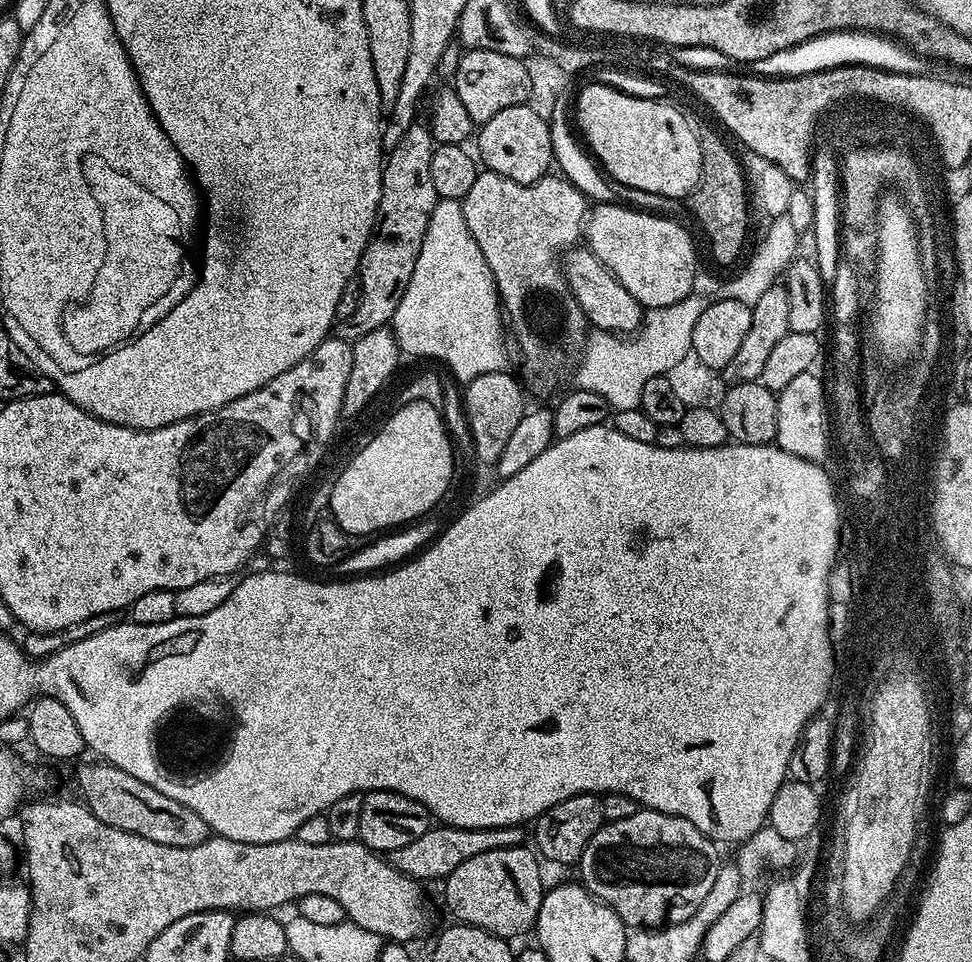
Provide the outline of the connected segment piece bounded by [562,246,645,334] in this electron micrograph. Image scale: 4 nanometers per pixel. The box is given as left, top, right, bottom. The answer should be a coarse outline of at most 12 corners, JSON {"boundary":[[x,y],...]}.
{"boundary":[[587,246],[562,271],[593,329],[632,334],[645,309]]}

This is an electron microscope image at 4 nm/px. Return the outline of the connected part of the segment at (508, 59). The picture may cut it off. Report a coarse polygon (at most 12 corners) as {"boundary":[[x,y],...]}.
{"boundary":[[461,55],[454,87],[476,126],[529,103],[521,57]]}

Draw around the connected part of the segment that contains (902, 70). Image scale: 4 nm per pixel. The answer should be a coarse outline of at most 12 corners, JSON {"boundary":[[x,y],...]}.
{"boundary":[[827,32],[746,65],[809,76],[851,64],[918,76],[926,64],[879,32]]}

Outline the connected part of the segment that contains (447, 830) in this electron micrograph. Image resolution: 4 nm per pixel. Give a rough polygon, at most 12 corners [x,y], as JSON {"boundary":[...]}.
{"boundary":[[440,824],[390,854],[411,880],[443,881],[486,850],[519,848],[523,827]]}

